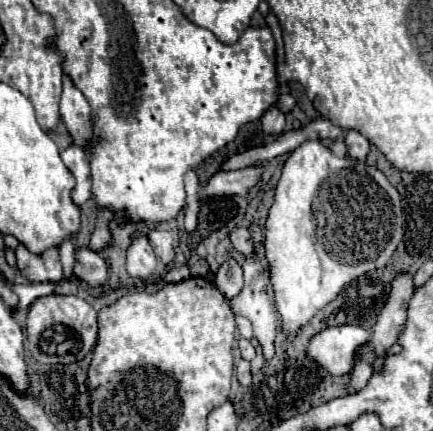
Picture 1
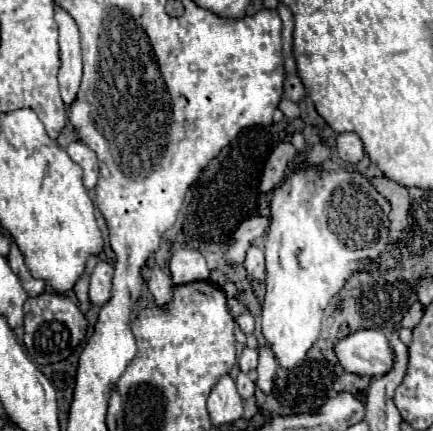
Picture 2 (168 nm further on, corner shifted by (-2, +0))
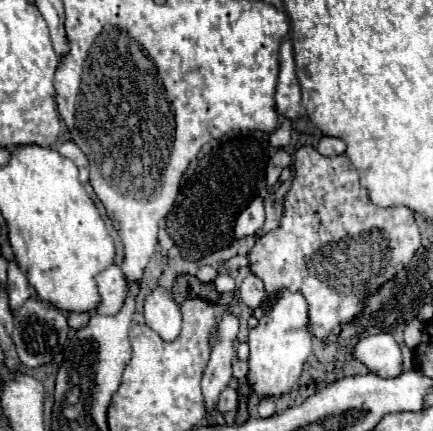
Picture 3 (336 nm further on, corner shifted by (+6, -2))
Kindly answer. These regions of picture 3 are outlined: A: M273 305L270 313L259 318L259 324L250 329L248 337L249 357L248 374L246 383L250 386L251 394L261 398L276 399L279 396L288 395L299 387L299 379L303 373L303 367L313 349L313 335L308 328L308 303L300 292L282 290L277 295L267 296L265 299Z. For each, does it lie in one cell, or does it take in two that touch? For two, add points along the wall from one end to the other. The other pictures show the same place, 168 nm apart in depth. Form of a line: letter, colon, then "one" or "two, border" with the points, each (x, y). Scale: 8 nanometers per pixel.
A: one

